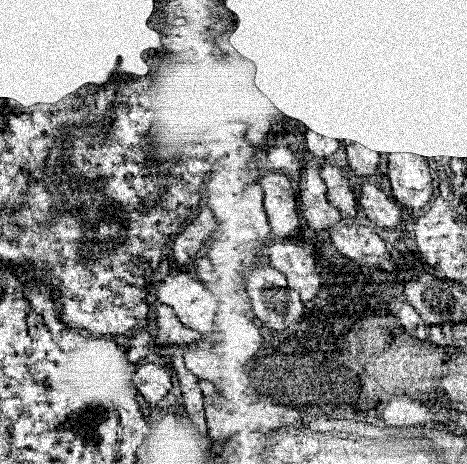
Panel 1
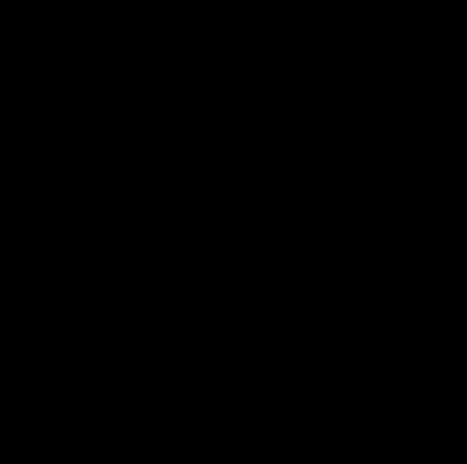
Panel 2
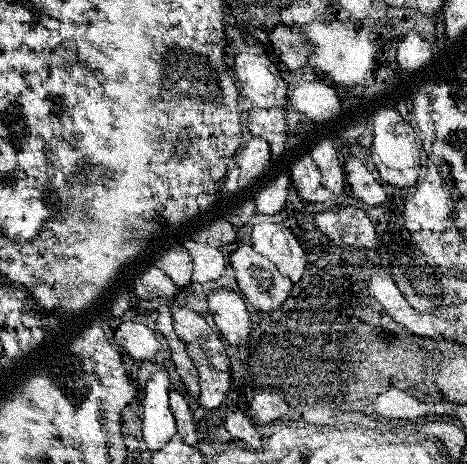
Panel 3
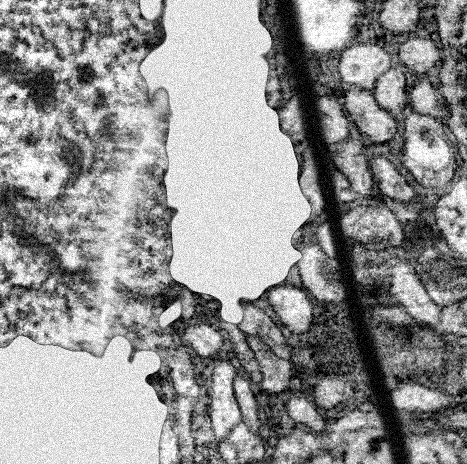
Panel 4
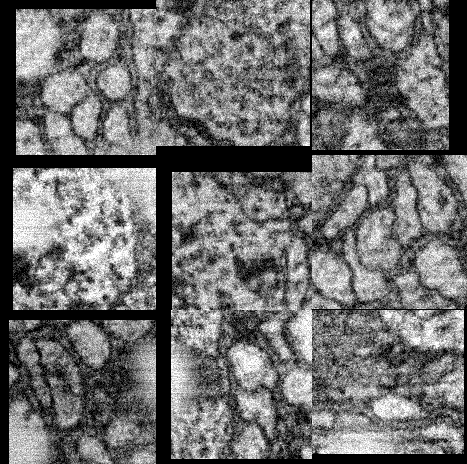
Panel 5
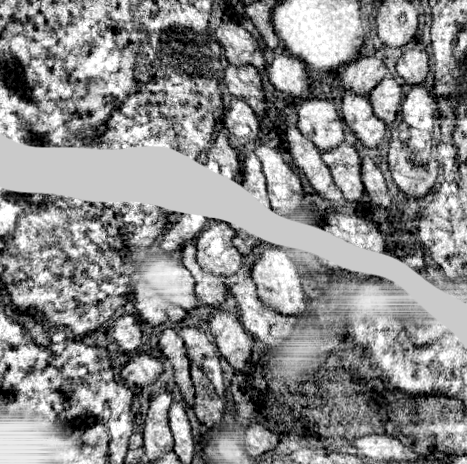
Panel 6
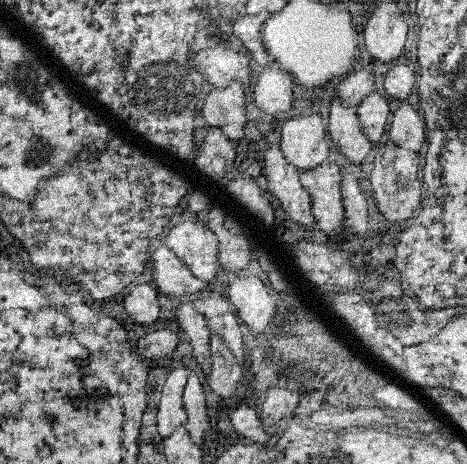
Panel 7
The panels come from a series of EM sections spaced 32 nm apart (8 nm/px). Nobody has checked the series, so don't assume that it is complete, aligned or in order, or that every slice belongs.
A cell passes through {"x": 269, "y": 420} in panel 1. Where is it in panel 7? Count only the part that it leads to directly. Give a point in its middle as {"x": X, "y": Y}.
{"x": 277, "y": 404}

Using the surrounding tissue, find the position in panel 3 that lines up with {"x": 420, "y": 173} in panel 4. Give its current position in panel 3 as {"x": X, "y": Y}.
{"x": 386, "y": 169}

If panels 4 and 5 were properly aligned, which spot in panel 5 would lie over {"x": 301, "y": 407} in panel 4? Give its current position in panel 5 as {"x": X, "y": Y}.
{"x": 93, "y": 446}

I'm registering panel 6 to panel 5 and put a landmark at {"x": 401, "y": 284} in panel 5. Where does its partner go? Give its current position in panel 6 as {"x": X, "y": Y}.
{"x": 242, "y": 294}

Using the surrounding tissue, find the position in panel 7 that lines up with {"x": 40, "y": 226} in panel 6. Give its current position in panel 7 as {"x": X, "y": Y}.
{"x": 61, "y": 189}

